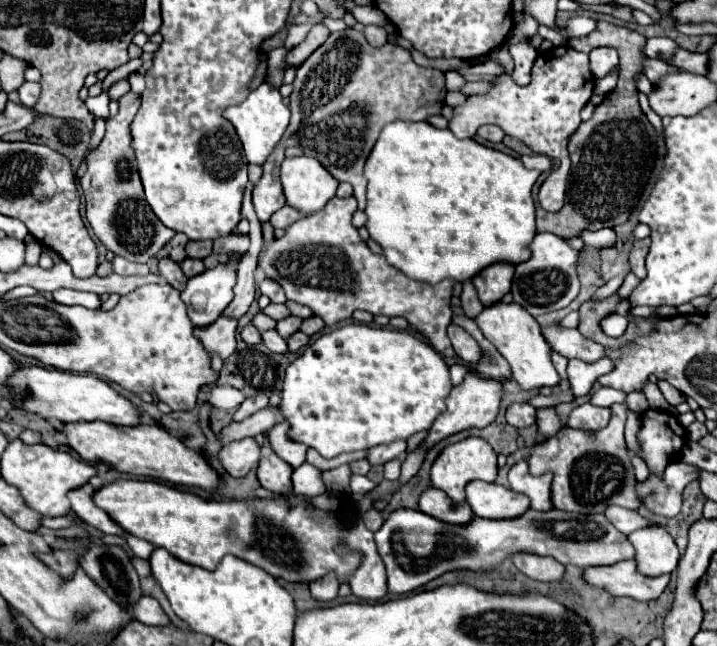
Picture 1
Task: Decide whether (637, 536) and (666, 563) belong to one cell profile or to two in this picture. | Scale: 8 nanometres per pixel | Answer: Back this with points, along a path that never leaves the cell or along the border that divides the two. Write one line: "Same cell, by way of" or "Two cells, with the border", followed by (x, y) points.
Same cell, by way of (653, 548)

